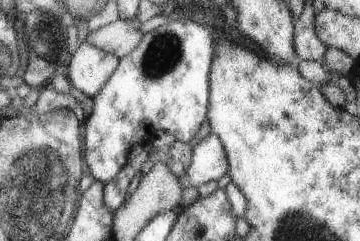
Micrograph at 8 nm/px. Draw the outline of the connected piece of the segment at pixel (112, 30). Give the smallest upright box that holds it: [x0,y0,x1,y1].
[86,18,145,58]

